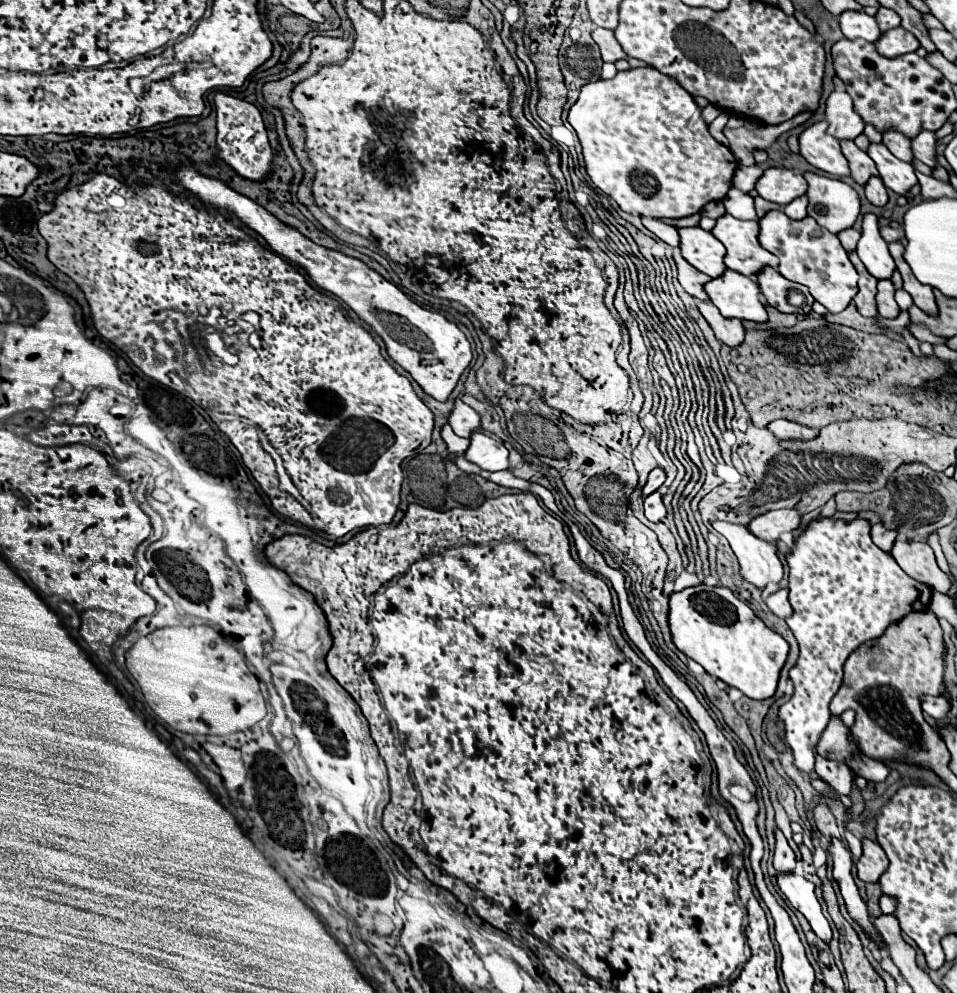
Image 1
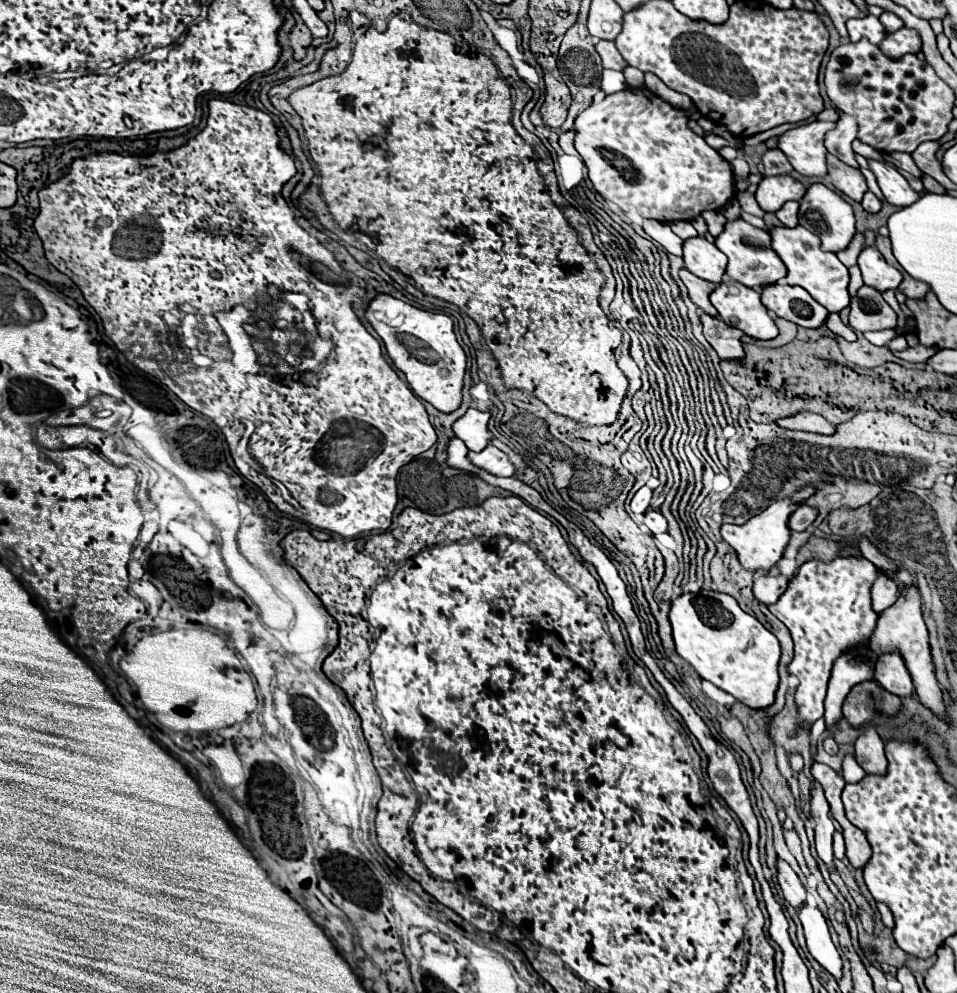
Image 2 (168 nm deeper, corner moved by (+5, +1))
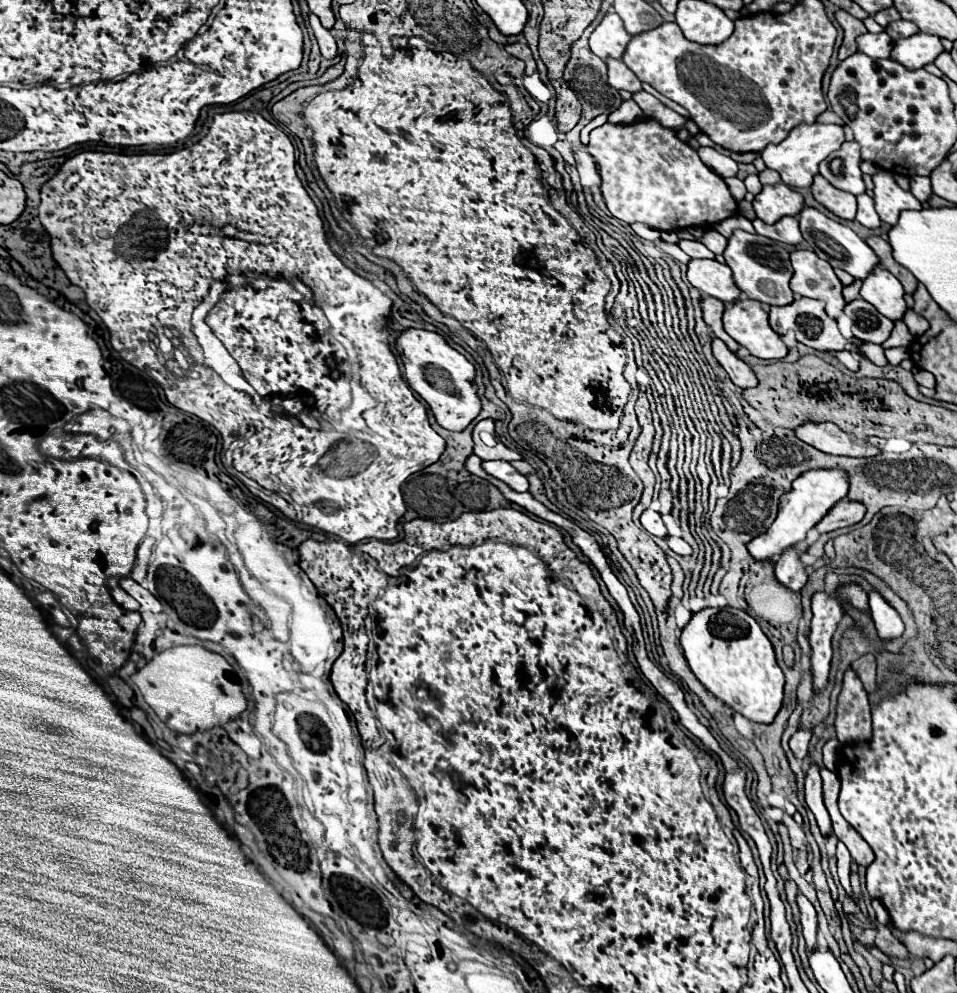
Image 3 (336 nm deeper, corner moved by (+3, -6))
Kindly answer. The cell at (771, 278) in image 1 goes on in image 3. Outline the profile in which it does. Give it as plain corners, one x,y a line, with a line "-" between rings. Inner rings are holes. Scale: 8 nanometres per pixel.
797,296
787,306
773,306
769,322
777,334
793,330
799,342
815,350
843,350
847,346
837,322
825,314
821,302
811,298

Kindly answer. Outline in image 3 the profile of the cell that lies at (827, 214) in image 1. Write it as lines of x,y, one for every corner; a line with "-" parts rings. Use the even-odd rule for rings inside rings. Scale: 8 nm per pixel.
805,206
799,212
799,224
801,224
801,234
805,238
805,244
813,252
817,252
821,258
825,258
833,268
843,268
853,278
863,280
873,270
873,266
879,264
879,258
875,256
875,252
851,228
847,228
845,224
841,224
835,218
829,218
825,212
811,208
811,206

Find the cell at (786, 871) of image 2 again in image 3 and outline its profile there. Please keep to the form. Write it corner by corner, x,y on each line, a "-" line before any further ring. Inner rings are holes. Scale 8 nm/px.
801,892
797,894
797,906
799,906
799,912
801,912
801,926
803,926
803,936
805,936
805,942
807,942
807,950
813,950
815,944
817,944
817,940
815,940
815,934
817,934
815,908
809,902
809,898
803,896

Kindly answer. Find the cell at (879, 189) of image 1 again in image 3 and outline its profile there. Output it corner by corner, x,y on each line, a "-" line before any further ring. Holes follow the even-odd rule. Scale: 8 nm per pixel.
861,194
857,196
857,220
867,226
867,228
879,228
881,226
881,218
877,216
875,212
875,206
873,206
873,198
867,196
867,194

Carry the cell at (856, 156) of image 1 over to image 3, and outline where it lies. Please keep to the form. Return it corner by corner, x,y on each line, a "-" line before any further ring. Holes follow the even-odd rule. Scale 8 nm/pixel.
817,174
813,186
813,196
831,212
835,212
837,216
845,218
845,220
855,220
857,214
857,196
835,188
827,178
823,178
821,174

